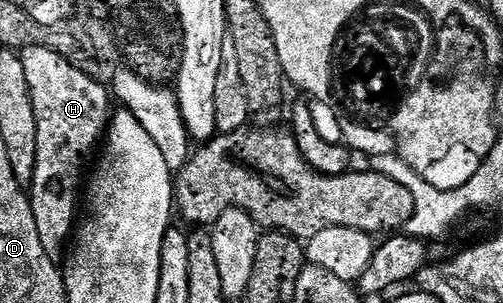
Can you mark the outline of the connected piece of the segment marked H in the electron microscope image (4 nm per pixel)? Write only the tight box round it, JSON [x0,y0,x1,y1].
[21,47,111,261]

